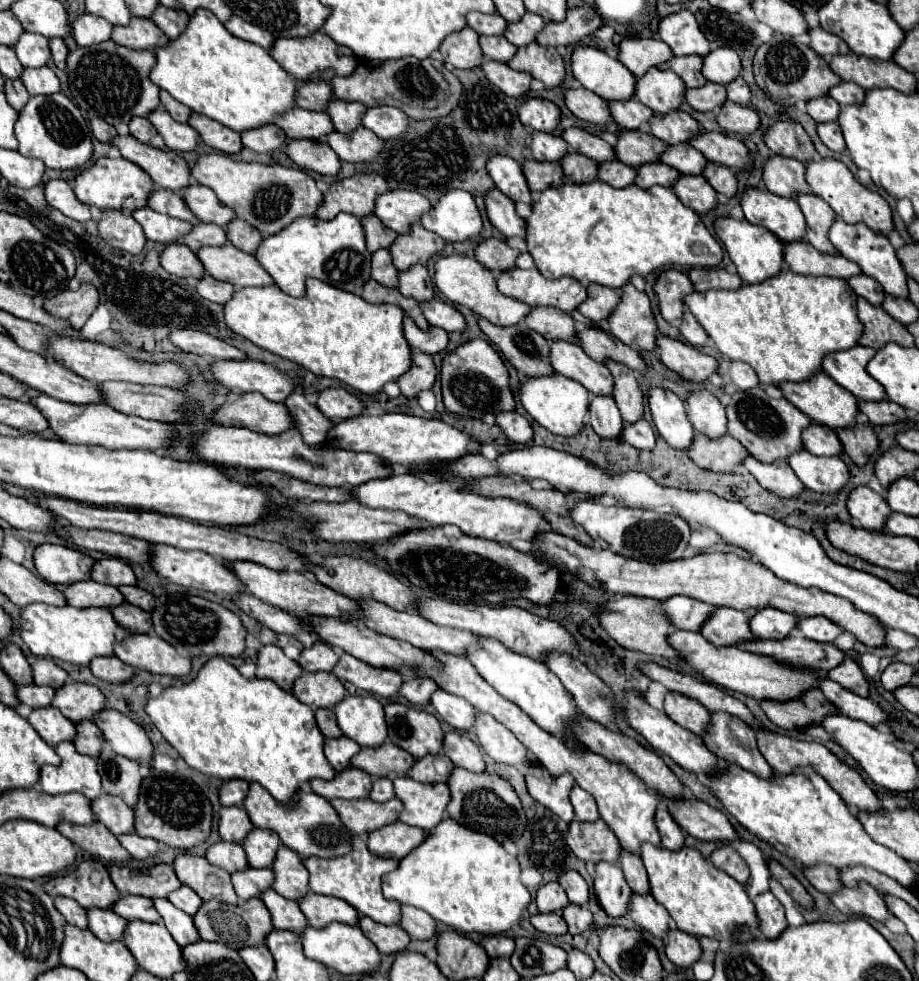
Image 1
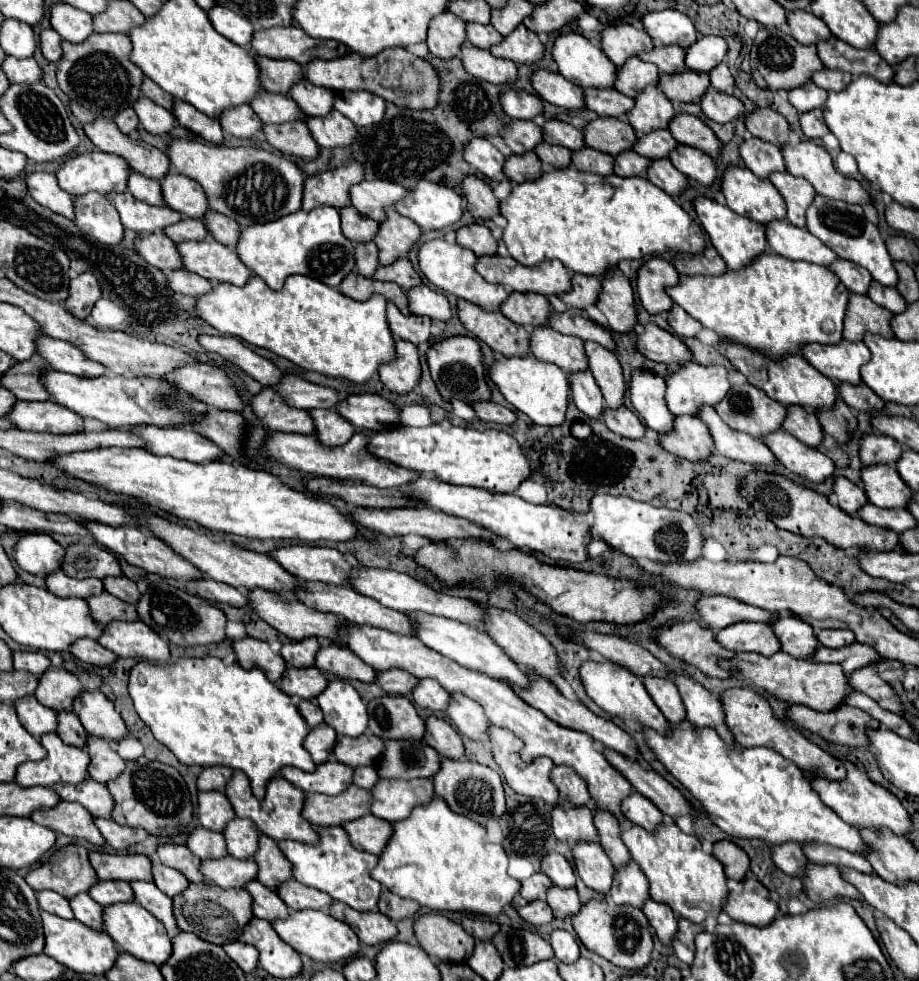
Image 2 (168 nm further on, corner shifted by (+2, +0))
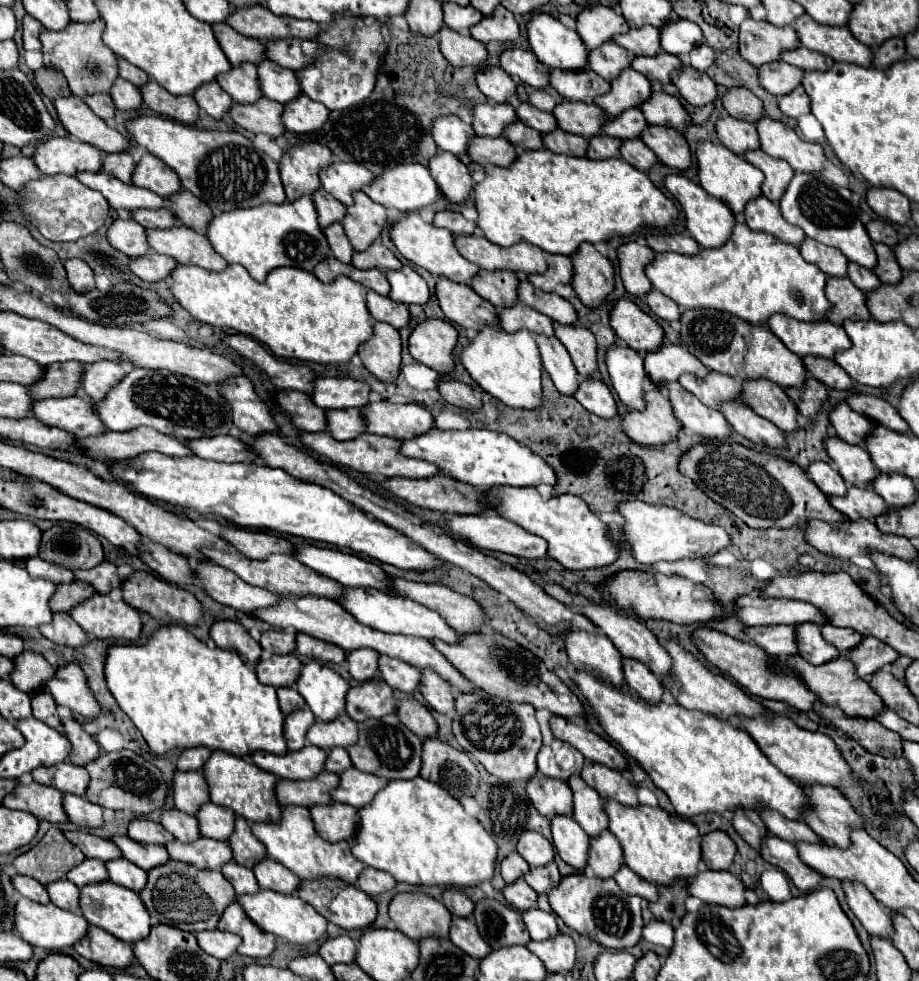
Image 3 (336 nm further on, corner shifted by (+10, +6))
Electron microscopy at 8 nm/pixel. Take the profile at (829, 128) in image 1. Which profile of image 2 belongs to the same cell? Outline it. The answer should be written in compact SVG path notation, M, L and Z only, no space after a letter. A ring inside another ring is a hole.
M811 109L811 111L805 111L799 115L799 123L801 123L801 129L807 137L811 139L817 139L817 137L823 137L825 133L829 133L825 121L823 121L823 113L821 109Z

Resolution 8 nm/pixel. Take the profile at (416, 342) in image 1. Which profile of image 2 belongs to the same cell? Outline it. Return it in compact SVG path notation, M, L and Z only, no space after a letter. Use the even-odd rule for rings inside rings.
M387 303L387 323L395 337L403 341L411 341L415 345L429 341L431 333L431 319L429 317L415 317L415 315L401 315L393 303Z

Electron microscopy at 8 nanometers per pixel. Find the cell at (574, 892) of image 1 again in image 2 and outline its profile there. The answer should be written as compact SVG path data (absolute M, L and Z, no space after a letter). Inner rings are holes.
M547 853L541 859L541 871L559 887L575 887L575 873L565 857L559 853Z

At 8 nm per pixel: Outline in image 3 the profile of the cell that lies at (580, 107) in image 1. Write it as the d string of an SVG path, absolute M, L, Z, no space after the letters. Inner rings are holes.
M511 47L501 53L501 67L513 77L519 77L523 83L535 87L535 89L545 89L549 87L549 67L541 65L535 57L535 53Z

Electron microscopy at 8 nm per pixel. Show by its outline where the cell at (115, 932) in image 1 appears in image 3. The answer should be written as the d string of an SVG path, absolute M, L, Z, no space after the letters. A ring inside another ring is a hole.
M63 879L63 881L55 881L51 885L47 885L47 893L51 897L51 903L55 903L57 907L65 909L65 911L75 911L79 909L79 887L73 885L71 881Z

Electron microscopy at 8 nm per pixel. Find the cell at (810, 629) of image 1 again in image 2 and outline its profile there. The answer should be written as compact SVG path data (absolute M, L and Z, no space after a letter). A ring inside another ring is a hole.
M821 629L817 637L819 637L819 643L829 649L839 649L855 643L855 635L849 629Z

